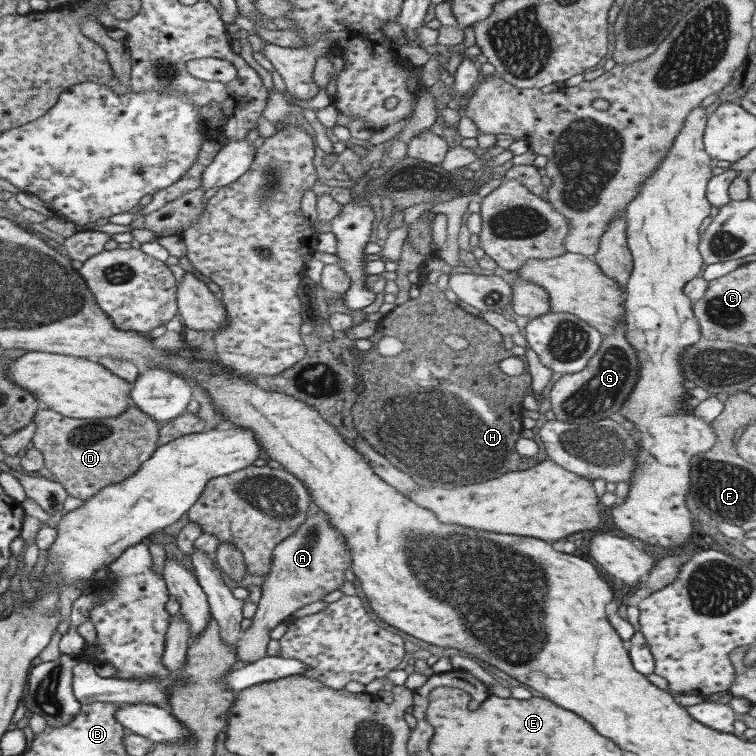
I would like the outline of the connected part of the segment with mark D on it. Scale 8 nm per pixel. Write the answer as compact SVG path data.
M136 405L128 406L128 410L116 418L68 418L42 407L34 412L33 418L36 432L31 441L42 451L44 467L70 497L83 502L138 473L158 447L160 425Z

